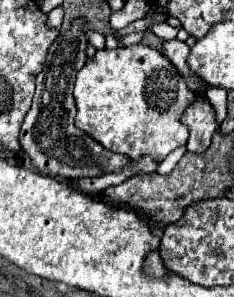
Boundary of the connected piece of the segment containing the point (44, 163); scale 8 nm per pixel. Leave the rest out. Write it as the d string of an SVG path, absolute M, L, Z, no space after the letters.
M79 19L73 21L69 33L61 33L55 43L49 49L47 65L43 67L43 73L37 77L37 91L33 95L31 111L25 115L25 121L21 125L19 143L21 149L31 157L31 163L35 169L39 169L45 175L53 177L65 177L65 179L79 179L79 177L97 177L103 173L119 171L125 165L129 165L129 159L119 153L111 153L87 133L79 131L73 125L75 117L75 103L73 103L73 83L79 73L79 69L85 65L87 55L87 39L85 31L81 31Z

